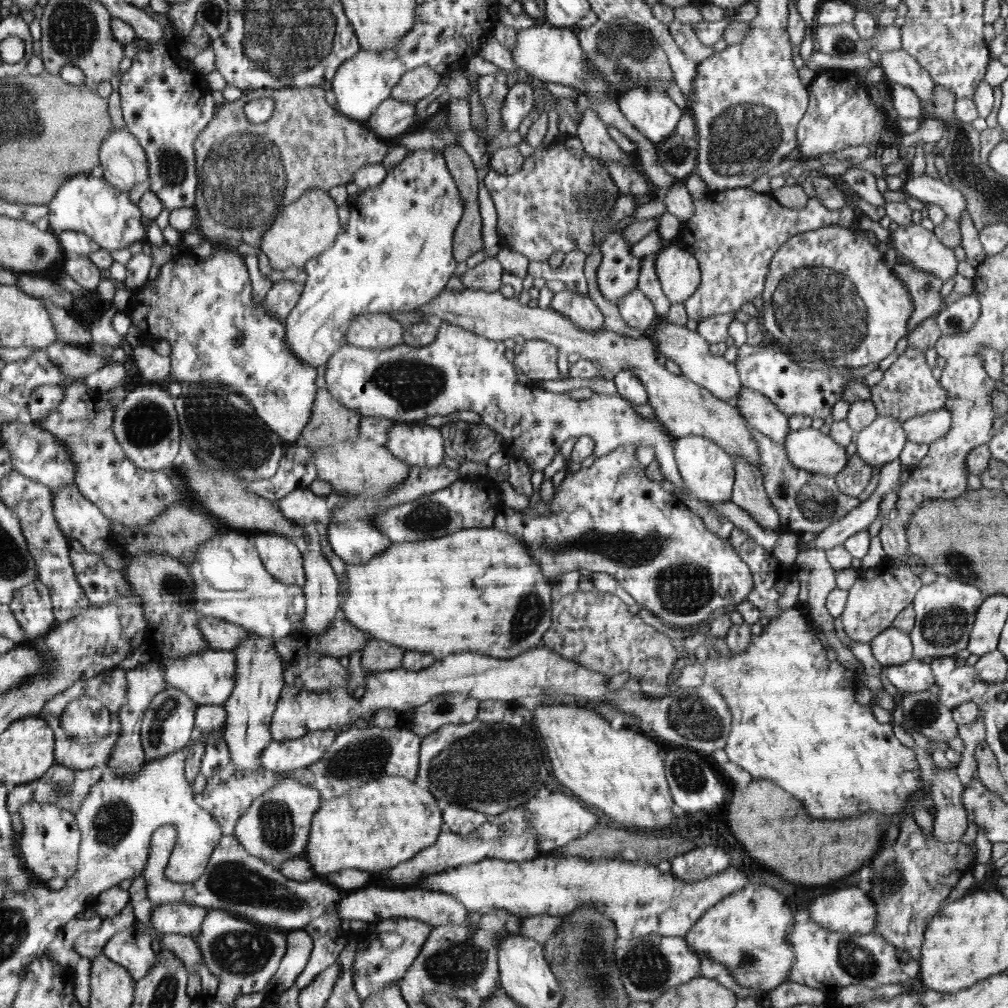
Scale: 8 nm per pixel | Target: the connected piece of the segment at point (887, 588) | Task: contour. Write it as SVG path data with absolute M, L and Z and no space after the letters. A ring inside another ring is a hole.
M886 559L874 568L858 571L854 585L849 589L845 609L840 615L844 633L856 642L870 642L891 626L893 620L907 606L913 604L916 592L922 586L920 577L908 565L899 565Z

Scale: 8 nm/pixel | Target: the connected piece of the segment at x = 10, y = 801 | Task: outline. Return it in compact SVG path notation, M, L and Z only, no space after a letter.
M54 764L52 768L44 774L44 776L38 778L37 781L29 783L22 783L15 786L7 796L7 809L10 811L13 820L13 847L17 850L18 854L18 842L21 837L21 830L23 829L21 818L19 815L19 808L24 803L31 803L36 801L37 803L50 804L62 808L62 810L71 810L76 812L77 808L81 805L81 800L84 800L86 793L89 792L90 787L94 786L105 771L104 766L94 767L93 769L86 770L74 770L61 764Z

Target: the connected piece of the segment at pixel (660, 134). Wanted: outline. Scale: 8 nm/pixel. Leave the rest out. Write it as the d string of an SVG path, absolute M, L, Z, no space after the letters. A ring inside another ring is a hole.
M656 87L628 88L616 101L636 130L654 144L668 140L682 116L682 110L668 98L668 93Z

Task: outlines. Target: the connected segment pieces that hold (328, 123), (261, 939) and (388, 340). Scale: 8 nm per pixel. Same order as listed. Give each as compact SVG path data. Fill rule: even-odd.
M305 87L293 89L256 89L244 91L237 101L219 105L217 116L203 130L196 142L199 197L194 204L198 226L204 238L213 243L223 243L228 238L241 240L261 249L261 238L266 229L276 221L282 208L292 204L310 189L324 189L353 182L361 166L380 165L392 146L380 142L372 132L358 121L343 115L336 106L326 103L324 89ZM272 98L275 107L269 120L255 124L246 118L244 106L250 100Z
M210 910L202 923L200 935L192 937L192 940L199 946L206 968L220 982L216 992L217 1001L232 1006L237 996L265 992L268 981L278 971L286 953L287 934L286 931L242 920L228 911Z
M370 312L353 320L345 338L352 346L386 350L404 342L404 329L390 315Z

